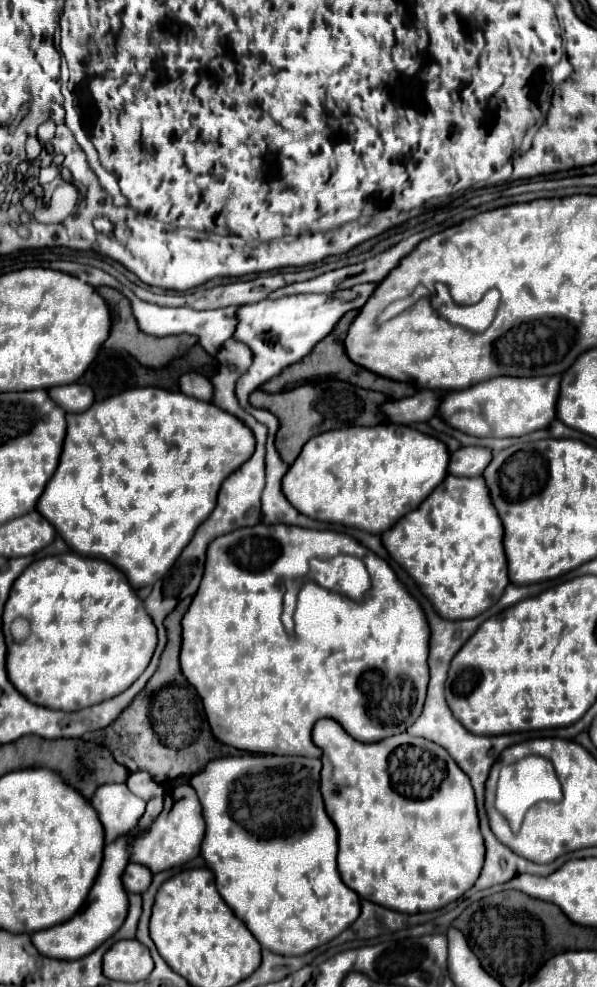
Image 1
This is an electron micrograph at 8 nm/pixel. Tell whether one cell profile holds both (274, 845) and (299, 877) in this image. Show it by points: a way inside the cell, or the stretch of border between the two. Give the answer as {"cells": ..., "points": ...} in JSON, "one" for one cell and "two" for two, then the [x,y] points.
{"cells":"one","points":[[283,862]]}

